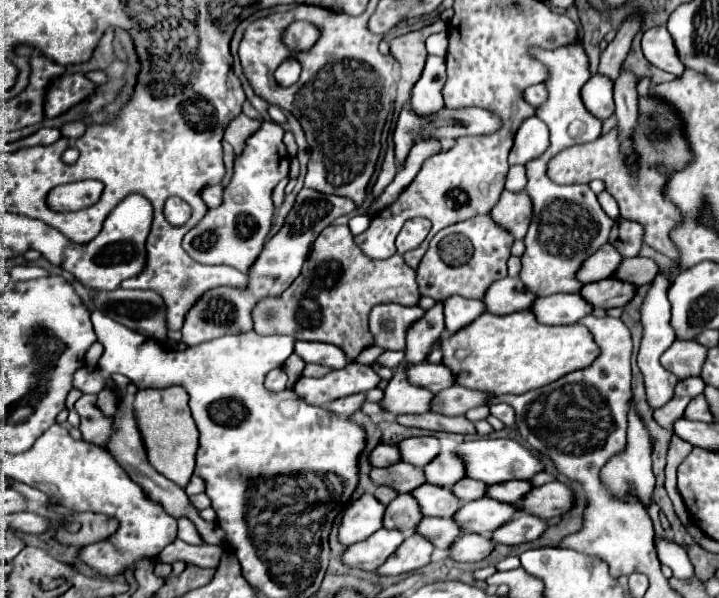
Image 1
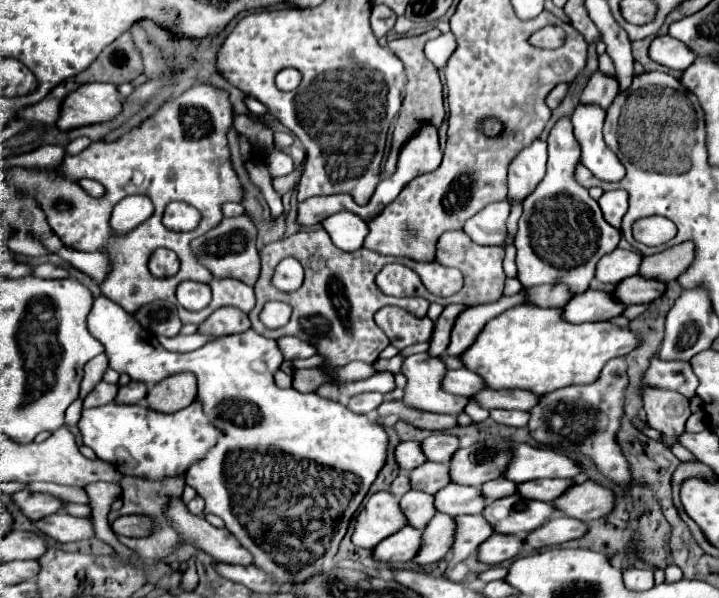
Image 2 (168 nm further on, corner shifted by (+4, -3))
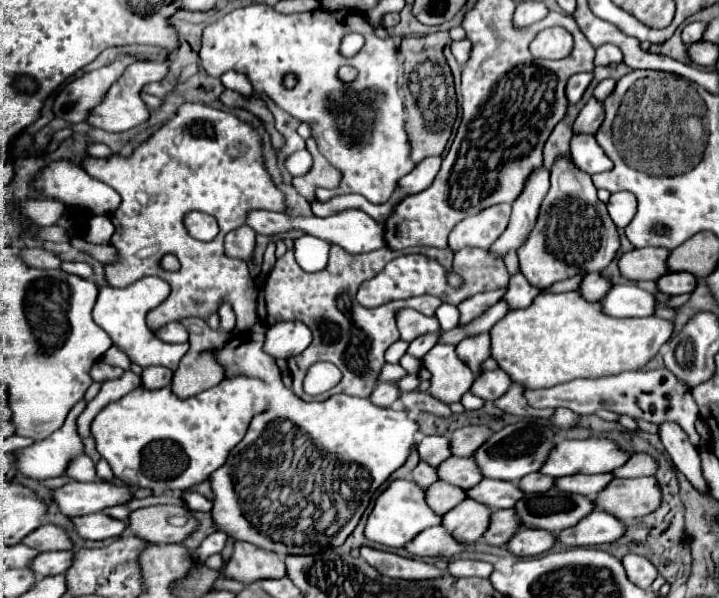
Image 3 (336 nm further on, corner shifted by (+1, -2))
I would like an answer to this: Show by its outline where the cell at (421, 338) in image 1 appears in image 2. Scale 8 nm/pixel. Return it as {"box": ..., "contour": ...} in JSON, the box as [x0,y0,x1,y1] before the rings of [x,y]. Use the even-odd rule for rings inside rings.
{"box":[428,304,468,356],"contour":[[[452,304],[452,306],[444,308],[444,312],[440,314],[440,318],[434,324],[434,334],[432,334],[432,340],[430,340],[428,354],[440,356],[440,354],[446,352],[448,340],[450,340],[450,332],[452,332],[452,324],[454,324],[456,316],[460,316],[460,312],[466,310],[466,308],[468,306],[462,306],[462,304]]]}

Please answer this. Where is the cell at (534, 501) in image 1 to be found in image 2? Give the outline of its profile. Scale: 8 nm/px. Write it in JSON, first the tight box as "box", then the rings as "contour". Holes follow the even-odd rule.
{"box":[554,480,614,522],"contour":[[[588,480],[566,490],[554,502],[554,506],[558,508],[558,512],[566,516],[592,522],[604,518],[614,508],[614,492],[598,482]]]}

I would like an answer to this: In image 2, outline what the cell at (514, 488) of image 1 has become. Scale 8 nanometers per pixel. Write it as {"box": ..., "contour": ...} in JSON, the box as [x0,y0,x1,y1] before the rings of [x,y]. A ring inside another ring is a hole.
{"box":[518,478,576,502],"contour":[[[564,478],[564,480],[532,480],[532,482],[518,484],[518,492],[520,492],[520,496],[530,498],[530,500],[552,502],[574,484],[576,482],[572,478]]]}

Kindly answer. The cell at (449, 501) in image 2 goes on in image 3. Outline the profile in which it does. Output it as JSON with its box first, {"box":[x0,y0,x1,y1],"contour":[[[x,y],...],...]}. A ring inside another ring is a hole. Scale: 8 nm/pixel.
{"box":[465,479,523,509],"contour":[[[483,479],[465,493],[469,499],[487,505],[489,509],[509,509],[523,495],[515,483],[495,481],[495,479]]]}

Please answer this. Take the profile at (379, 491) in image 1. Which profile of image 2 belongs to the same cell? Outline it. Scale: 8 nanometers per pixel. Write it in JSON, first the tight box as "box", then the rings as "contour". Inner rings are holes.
{"box":[390,472,412,498],"contour":[[[400,472],[400,476],[392,482],[392,486],[390,486],[390,492],[396,496],[396,498],[402,498],[408,490],[412,490],[412,486],[410,486],[410,476],[408,476],[408,472]]]}

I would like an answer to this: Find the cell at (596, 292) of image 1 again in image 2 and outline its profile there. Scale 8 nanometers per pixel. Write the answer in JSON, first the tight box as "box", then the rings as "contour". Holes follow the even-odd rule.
{"box":[616,276,666,304],"contour":[[[632,276],[618,284],[616,298],[622,304],[648,304],[666,292],[666,282],[646,276]]]}

